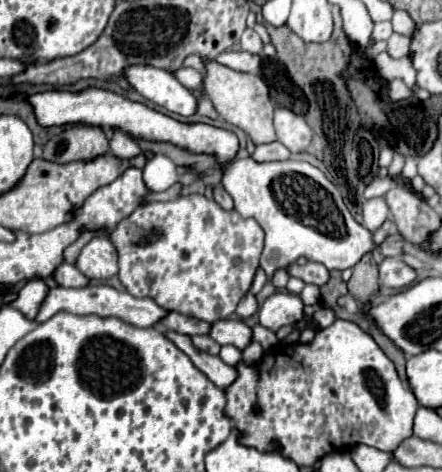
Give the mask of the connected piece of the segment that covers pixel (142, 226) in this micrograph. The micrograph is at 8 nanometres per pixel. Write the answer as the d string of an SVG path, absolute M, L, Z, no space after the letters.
M182 195L166 203L140 205L112 233L110 241L118 249L118 279L134 297L152 297L168 311L194 315L208 323L228 319L238 301L248 293L258 269L264 231L254 219L244 219L236 211L224 211L216 201L204 195Z

